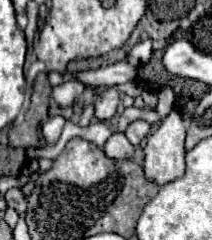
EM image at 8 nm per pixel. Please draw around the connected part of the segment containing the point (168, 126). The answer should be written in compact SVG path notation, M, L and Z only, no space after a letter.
M172 110L144 146L144 174L150 182L162 186L184 176L184 138L182 116Z

